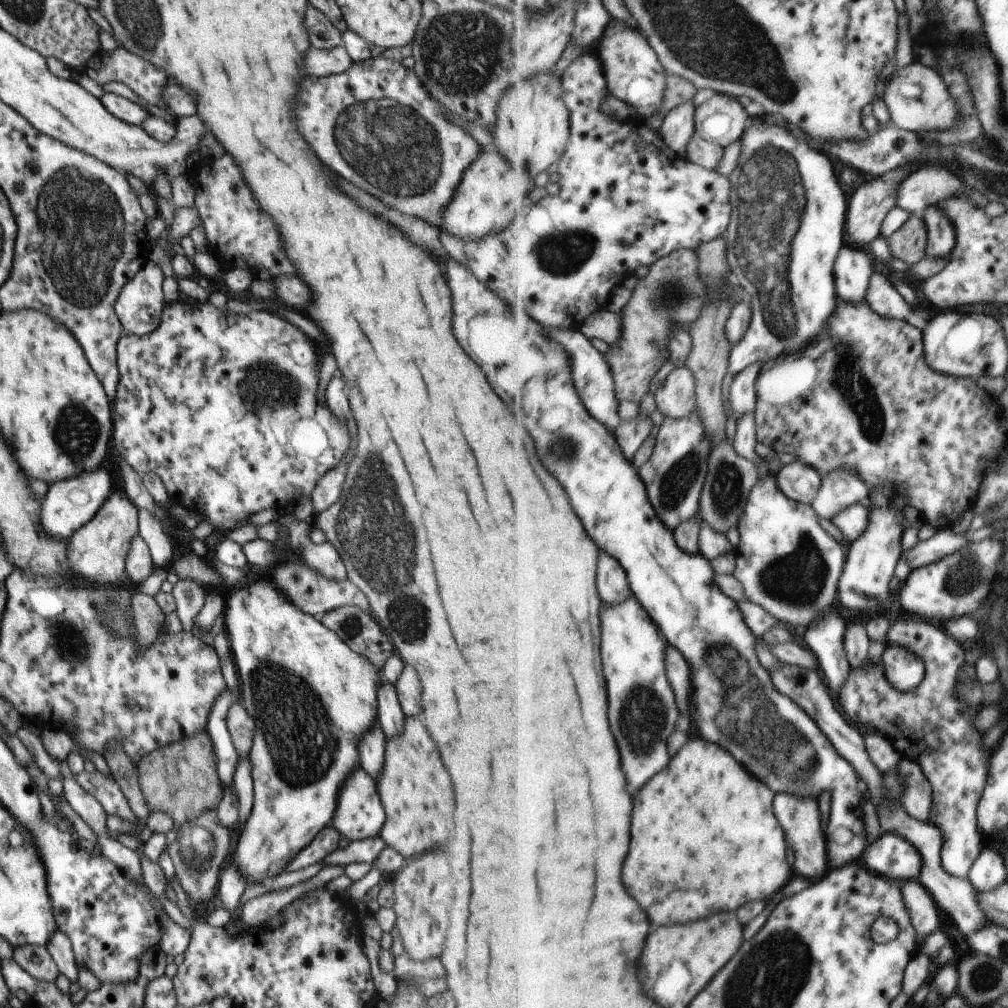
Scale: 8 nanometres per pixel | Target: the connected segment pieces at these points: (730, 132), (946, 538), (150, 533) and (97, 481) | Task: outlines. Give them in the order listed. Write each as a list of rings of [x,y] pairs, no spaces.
[[[716,93],[708,101],[696,108],[696,132],[702,139],[720,144],[724,150],[731,144],[741,139],[750,124],[752,116],[747,114],[745,107],[741,106],[738,98]]]
[[[951,529],[940,530],[929,540],[919,540],[916,544],[910,545],[911,550],[903,550],[900,560],[906,561],[913,572],[962,551],[967,543],[963,534],[953,534]]]
[[[138,508],[138,535],[145,541],[155,567],[165,567],[170,564],[173,552],[172,542],[161,526],[158,516],[147,509]]]
[[[97,468],[91,472],[81,472],[69,480],[53,482],[53,486],[49,486],[49,490],[43,498],[41,512],[39,512],[39,524],[41,524],[43,532],[53,534],[55,538],[61,538],[61,536],[69,538],[73,531],[83,526],[97,512],[111,491],[109,474],[103,468]]]

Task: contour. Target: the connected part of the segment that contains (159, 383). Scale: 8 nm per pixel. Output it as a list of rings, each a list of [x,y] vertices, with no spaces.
[[[209,301],[164,302],[161,318],[152,333],[136,337],[122,334],[116,344],[116,367],[118,381],[112,396],[110,415],[112,418],[111,445],[131,469],[141,476],[147,471],[154,472],[161,479],[168,500],[182,509],[195,511],[202,519],[207,520],[214,531],[204,540],[206,554],[202,557],[205,564],[210,565],[214,556],[214,548],[225,538],[225,532],[233,529],[237,522],[248,516],[274,508],[291,509],[302,496],[313,490],[315,483],[327,472],[336,467],[344,458],[350,440],[345,420],[339,420],[325,403],[317,403],[317,354],[311,340],[305,338],[295,326],[283,317],[266,311],[253,309],[247,314],[236,314],[229,311],[226,305],[216,308]]]

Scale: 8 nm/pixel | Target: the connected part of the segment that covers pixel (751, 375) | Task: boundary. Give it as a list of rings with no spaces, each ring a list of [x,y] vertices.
[[[752,363],[733,377],[729,388],[729,404],[736,420],[755,410],[757,404],[756,382],[762,365],[761,363]]]

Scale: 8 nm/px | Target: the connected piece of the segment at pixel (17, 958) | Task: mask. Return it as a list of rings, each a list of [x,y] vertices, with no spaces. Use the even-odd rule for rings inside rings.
[[[31,945],[15,947],[12,950],[12,959],[37,980],[54,982],[60,973],[45,947]]]

